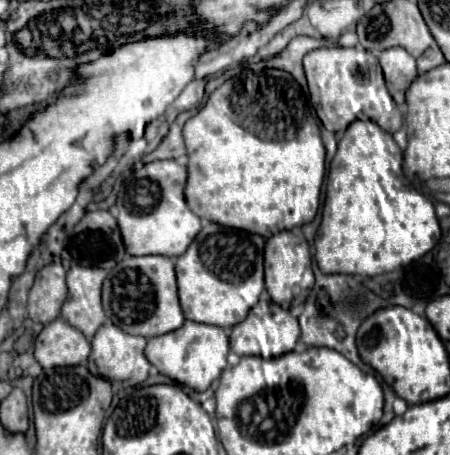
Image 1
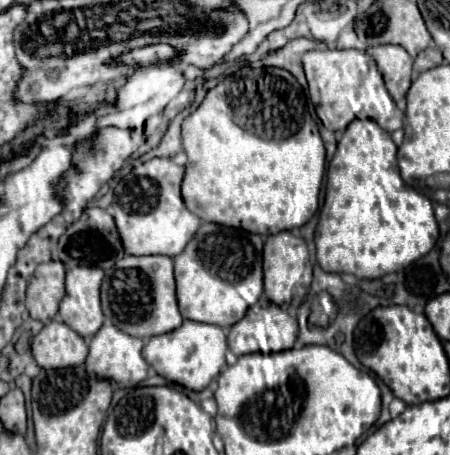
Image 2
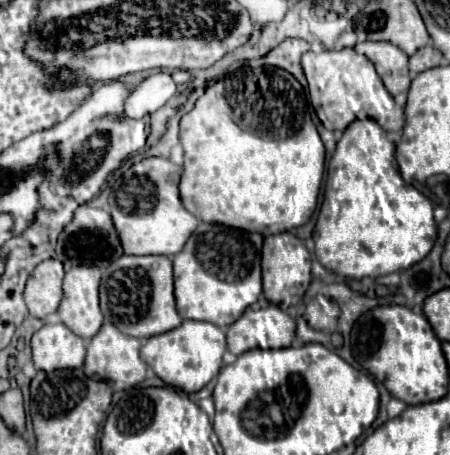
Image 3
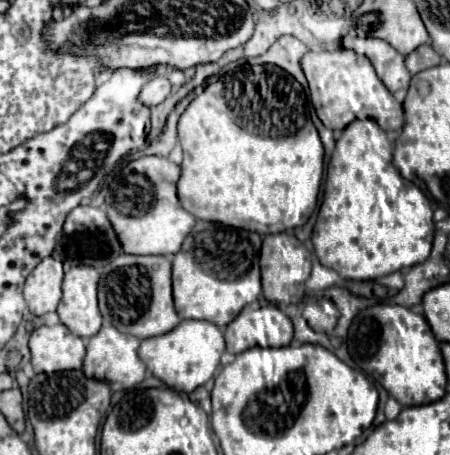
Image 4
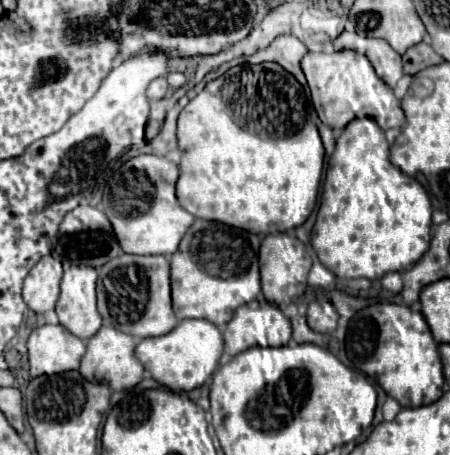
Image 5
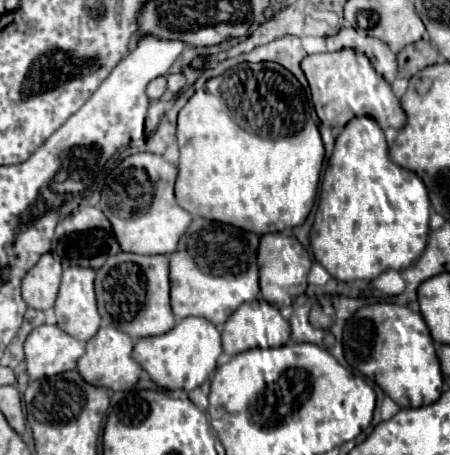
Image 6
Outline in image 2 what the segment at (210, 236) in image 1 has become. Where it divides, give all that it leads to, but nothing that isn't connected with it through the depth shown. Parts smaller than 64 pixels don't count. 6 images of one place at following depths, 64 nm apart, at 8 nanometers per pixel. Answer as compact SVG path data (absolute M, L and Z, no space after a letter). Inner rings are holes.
M202 224L182 254L174 258L180 314L188 320L228 328L258 302L262 284L262 238L220 224Z

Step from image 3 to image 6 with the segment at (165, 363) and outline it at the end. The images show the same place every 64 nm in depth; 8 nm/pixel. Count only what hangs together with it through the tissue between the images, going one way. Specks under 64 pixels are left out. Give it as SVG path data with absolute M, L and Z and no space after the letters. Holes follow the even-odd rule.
M196 316L184 318L178 326L174 326L164 336L150 336L138 340L134 346L134 360L150 374L150 378L166 390L194 390L198 388L214 370L218 356L222 354L222 340L218 328Z

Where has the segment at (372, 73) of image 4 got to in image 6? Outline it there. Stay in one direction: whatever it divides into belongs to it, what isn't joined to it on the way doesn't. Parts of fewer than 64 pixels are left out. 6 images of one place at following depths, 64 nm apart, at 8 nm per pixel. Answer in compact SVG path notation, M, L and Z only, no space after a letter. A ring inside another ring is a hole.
M308 34L308 36L296 36L302 42L302 48L306 56L302 58L300 67L304 72L306 84L309 86L311 101L314 102L314 110L322 124L330 128L344 128L354 117L368 116L378 122L382 130L396 128L400 130L406 124L406 114L400 106L400 100L392 94L390 84L378 76L370 60L354 52L350 48L344 48L340 52L328 52L325 44L325 37L320 34ZM318 37L318 42L317 42ZM364 106L364 108L362 108Z

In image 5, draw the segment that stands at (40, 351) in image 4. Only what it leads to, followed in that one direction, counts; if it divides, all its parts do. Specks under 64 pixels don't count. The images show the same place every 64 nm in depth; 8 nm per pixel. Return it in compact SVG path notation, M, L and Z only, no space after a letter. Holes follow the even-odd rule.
M40 326L34 328L28 338L30 374L60 374L78 370L86 352L84 340L70 334L64 326Z

